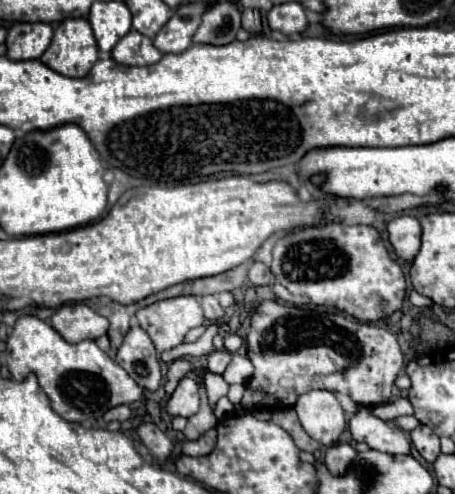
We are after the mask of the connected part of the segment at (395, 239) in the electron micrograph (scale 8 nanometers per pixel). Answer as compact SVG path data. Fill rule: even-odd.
M399 216L389 222L389 240L397 252L397 256L405 260L413 260L419 252L419 238L421 238L421 224L413 216Z

